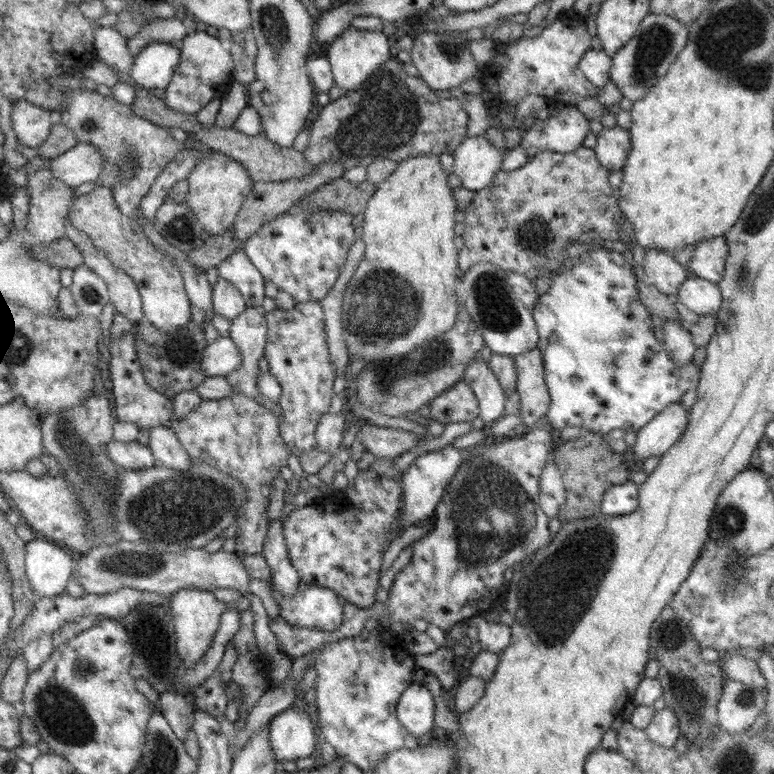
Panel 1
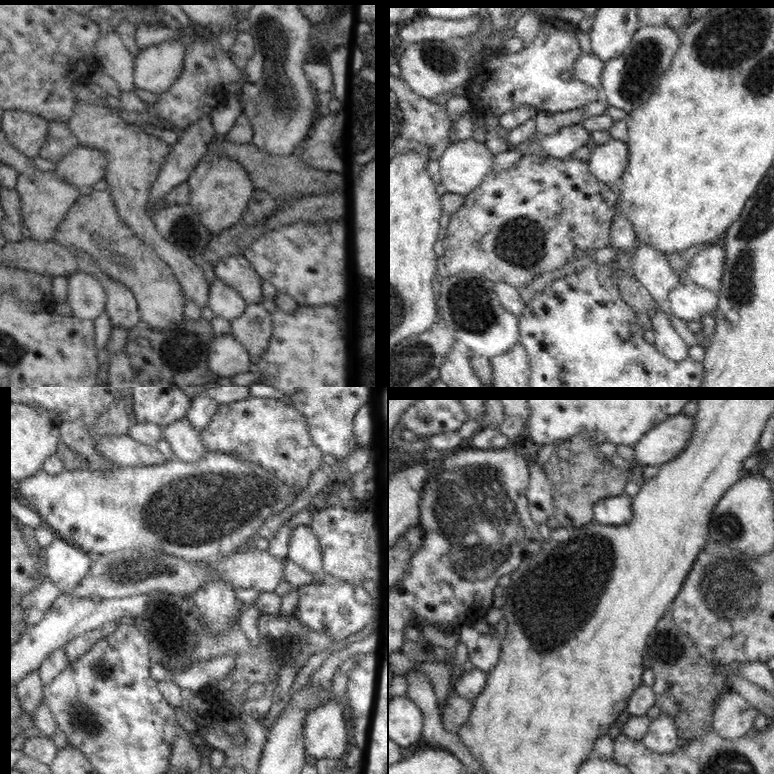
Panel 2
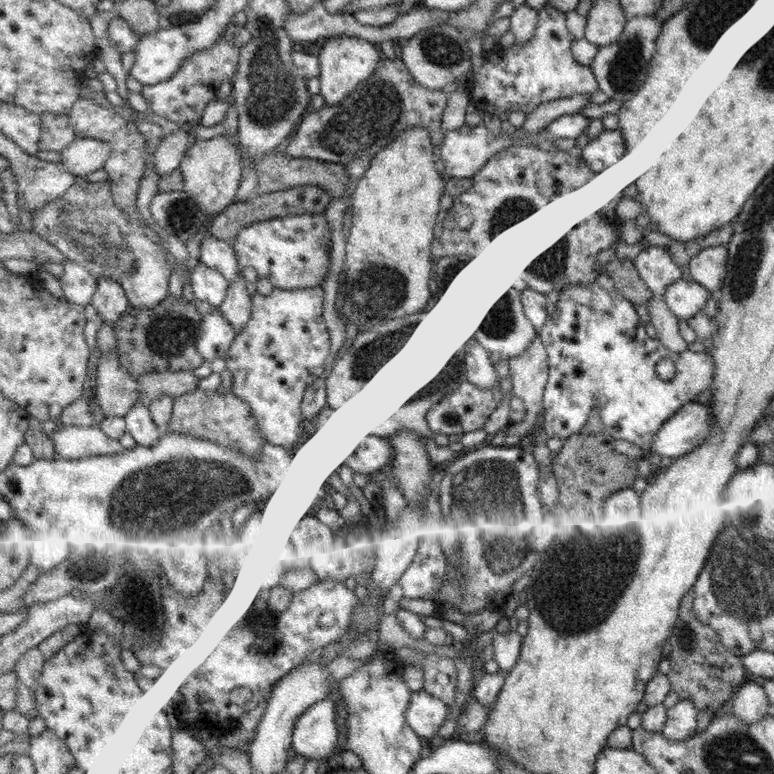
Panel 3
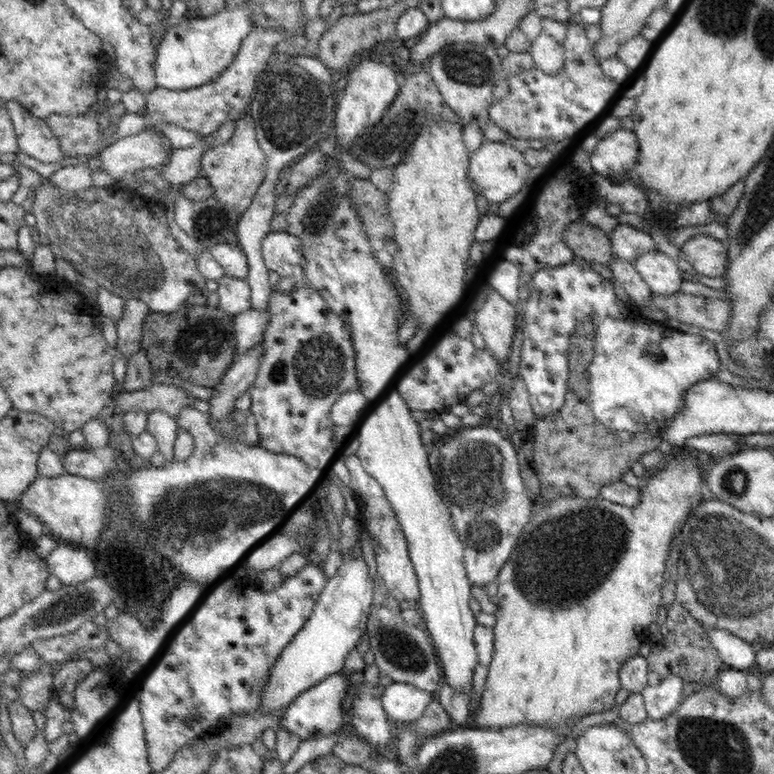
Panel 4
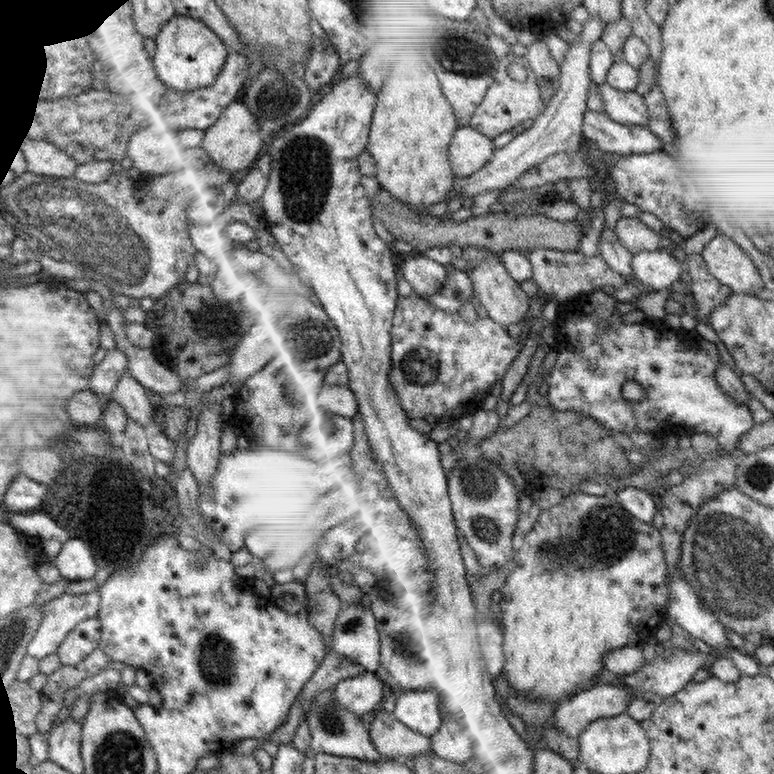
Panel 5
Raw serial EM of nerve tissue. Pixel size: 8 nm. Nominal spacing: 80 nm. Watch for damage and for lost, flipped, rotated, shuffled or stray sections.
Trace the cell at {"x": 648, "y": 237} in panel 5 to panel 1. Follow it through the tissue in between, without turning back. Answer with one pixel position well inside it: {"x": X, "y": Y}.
{"x": 664, "y": 272}

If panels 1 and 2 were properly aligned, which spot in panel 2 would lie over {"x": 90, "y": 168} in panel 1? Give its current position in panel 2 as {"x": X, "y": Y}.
{"x": 86, "y": 173}

